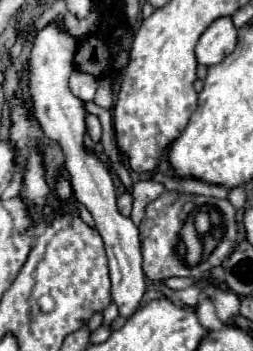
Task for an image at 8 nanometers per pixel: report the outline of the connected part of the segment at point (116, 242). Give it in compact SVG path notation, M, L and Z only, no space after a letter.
M45 26L37 32L33 50L29 56L31 68L29 68L29 90L31 98L35 102L35 116L39 124L43 126L43 132L47 138L61 144L65 152L65 166L71 174L71 186L77 196L77 200L91 212L95 220L95 228L99 230L107 258L109 258L109 270L111 270L111 298L119 306L119 314L129 318L141 304L141 298L145 294L145 276L141 270L141 246L139 246L139 234L137 226L131 222L131 218L125 218L119 214L115 204L115 186L111 180L111 174L107 168L95 158L91 152L83 146L85 136L85 108L83 102L71 94L67 80L71 72L75 70L73 54L77 50L77 40L69 34L63 34L57 26Z

